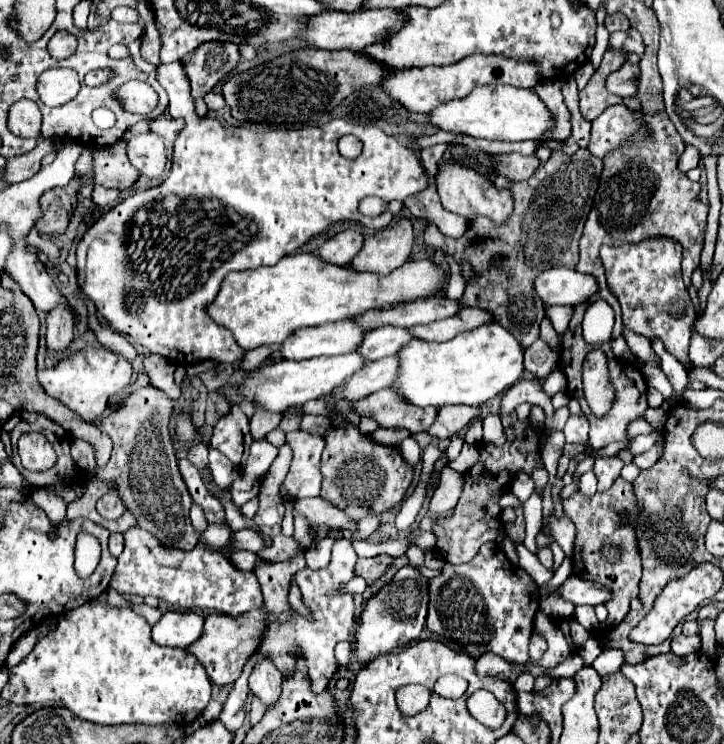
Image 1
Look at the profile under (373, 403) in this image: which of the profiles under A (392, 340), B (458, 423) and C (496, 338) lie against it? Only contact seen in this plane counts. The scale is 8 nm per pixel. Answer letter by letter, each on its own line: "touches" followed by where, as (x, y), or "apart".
A: apart
B: touches (434, 421)
C: touches (412, 404)

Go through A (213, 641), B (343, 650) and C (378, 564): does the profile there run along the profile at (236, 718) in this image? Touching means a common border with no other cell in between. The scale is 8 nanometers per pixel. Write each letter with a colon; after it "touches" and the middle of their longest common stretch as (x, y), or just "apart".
A: touches (253, 654)
B: touches (335, 654)
C: touches (355, 566)

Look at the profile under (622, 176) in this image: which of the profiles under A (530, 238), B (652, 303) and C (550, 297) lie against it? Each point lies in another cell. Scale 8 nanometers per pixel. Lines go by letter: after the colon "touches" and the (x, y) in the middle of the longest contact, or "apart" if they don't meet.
A: touches (588, 213)
B: touches (682, 254)
C: touches (592, 276)

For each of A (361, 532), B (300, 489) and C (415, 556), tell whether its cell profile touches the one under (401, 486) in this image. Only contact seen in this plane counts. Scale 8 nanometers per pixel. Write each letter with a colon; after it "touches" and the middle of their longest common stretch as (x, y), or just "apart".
A: touches (368, 515)
B: touches (324, 444)
C: apart

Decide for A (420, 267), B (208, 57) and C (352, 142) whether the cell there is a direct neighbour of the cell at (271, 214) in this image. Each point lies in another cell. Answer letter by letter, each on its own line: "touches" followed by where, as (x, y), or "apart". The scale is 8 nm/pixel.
A: touches (219, 290)
B: touches (188, 81)
C: touches (357, 139)

